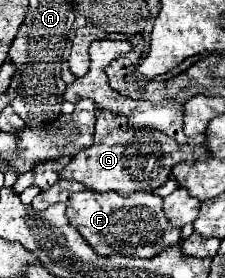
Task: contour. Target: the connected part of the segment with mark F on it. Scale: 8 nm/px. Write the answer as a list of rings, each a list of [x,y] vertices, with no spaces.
[[[59,179],[49,191],[41,191],[33,199],[33,209],[43,211],[53,203],[63,201],[67,205],[67,217],[73,227],[85,237],[85,241],[99,253],[99,255],[137,255],[151,259],[163,251],[163,247],[173,247],[181,243],[179,229],[173,229],[163,215],[161,197],[155,193],[137,191],[133,195],[119,195],[115,191],[95,193],[89,189],[79,191],[79,183],[71,179]]]

